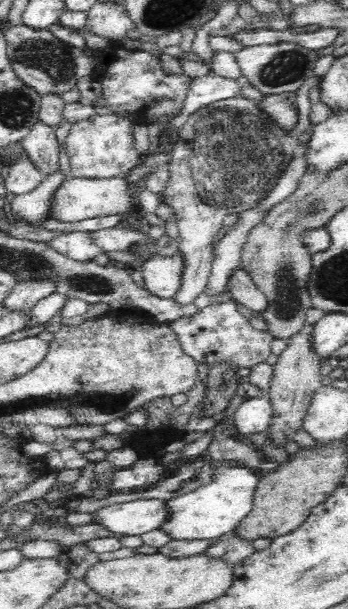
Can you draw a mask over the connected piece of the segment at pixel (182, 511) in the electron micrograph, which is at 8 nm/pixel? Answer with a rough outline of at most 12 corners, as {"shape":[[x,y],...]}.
{"shape":[[230,460],[168,500],[173,539],[219,538],[253,509],[260,472]]}

